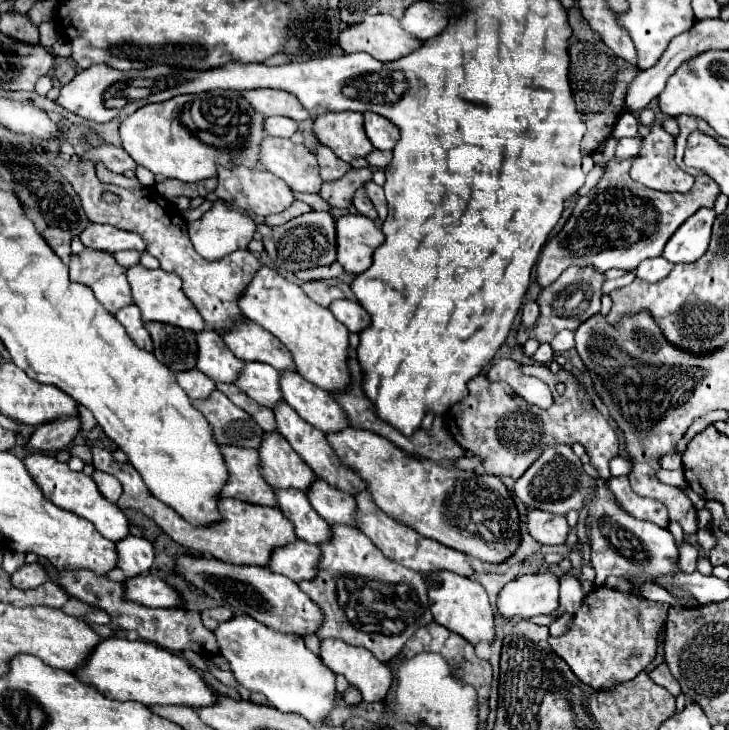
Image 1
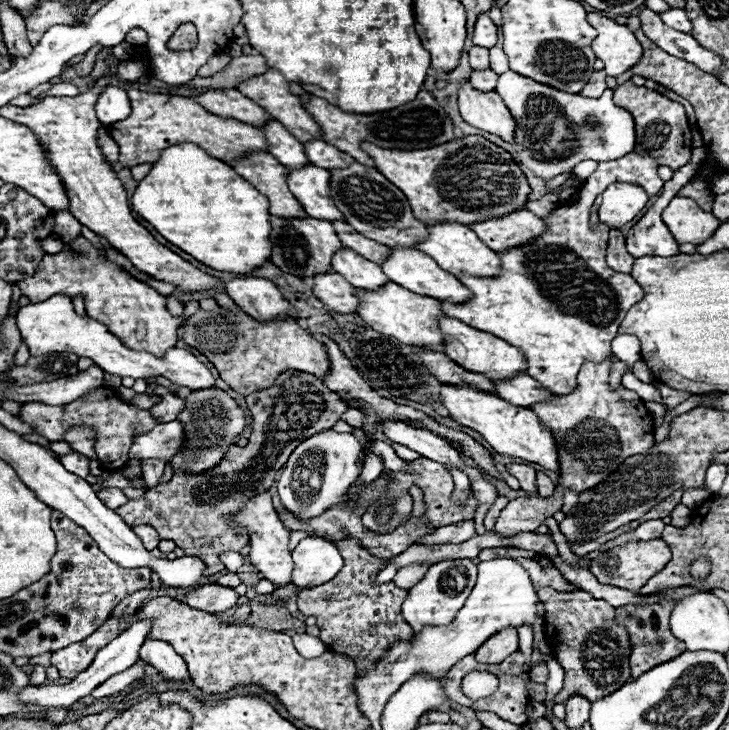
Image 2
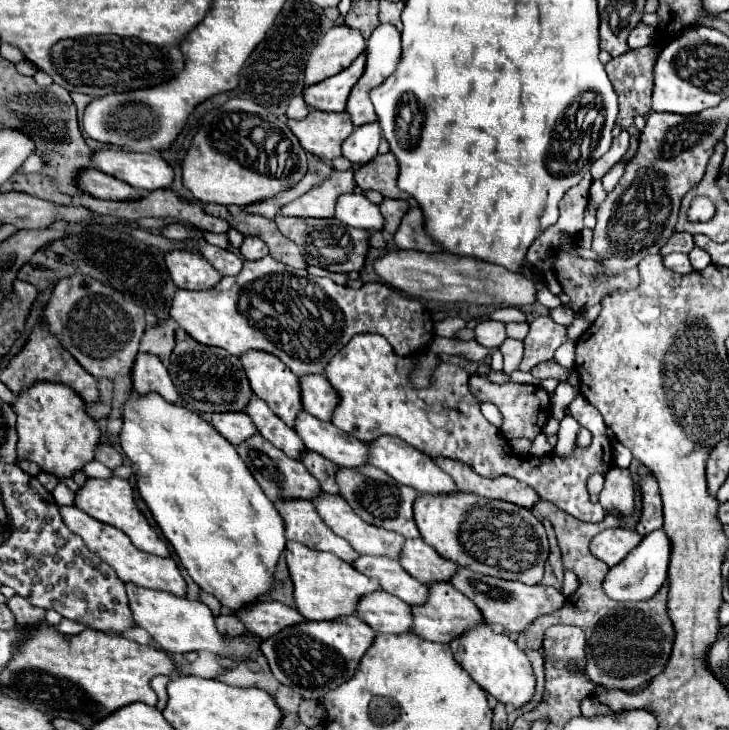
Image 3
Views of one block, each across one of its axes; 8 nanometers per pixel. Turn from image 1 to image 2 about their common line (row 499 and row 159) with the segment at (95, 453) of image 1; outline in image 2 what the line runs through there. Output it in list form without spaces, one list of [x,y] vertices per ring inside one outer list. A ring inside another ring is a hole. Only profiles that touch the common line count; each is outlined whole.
[[[126,88],[126,94],[130,98],[130,116],[110,124],[110,136],[118,142],[120,146],[120,164],[124,168],[132,168],[138,164],[154,162],[158,160],[160,152],[164,146],[170,144],[198,144],[210,156],[220,158],[220,160],[234,160],[238,152],[250,152],[254,148],[268,150],[264,134],[244,122],[238,120],[228,120],[222,116],[216,116],[196,104],[192,98],[182,98],[182,96],[168,96],[168,94],[154,94],[154,92],[144,92],[136,88]]]

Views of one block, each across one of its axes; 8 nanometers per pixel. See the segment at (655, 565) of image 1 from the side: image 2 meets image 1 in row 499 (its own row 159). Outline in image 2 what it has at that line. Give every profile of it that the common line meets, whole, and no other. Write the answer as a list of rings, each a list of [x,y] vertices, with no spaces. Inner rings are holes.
[[[508,70],[500,74],[496,92],[502,96],[516,122],[514,148],[518,152],[518,162],[528,166],[538,178],[550,180],[558,174],[572,172],[582,160],[606,162],[634,150],[634,120],[630,112],[612,102],[612,88],[600,98],[584,98]]]

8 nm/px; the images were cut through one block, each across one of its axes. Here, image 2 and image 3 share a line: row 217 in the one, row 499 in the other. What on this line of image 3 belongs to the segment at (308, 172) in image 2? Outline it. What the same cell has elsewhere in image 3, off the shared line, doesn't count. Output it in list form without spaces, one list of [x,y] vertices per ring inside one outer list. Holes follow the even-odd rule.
[[[322,492],[322,496],[314,496],[314,500],[310,500],[316,508],[316,512],[322,516],[322,520],[332,528],[334,534],[342,536],[358,554],[372,554],[372,556],[388,556],[388,558],[398,558],[400,546],[404,542],[404,536],[398,536],[398,532],[390,532],[378,526],[372,526],[368,522],[364,522],[360,516],[356,516],[352,512],[352,508],[336,494],[328,494]]]

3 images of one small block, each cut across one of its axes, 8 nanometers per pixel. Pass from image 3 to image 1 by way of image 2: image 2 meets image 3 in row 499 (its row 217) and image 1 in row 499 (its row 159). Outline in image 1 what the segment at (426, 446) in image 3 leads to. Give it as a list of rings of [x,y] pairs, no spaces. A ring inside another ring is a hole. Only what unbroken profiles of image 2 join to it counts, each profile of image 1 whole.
[[[628,476],[620,478],[610,478],[610,490],[618,498],[618,502],[628,508],[628,512],[640,520],[650,520],[660,526],[668,526],[668,516],[666,516],[666,506],[658,504],[656,500],[642,498],[632,492],[628,484]]]

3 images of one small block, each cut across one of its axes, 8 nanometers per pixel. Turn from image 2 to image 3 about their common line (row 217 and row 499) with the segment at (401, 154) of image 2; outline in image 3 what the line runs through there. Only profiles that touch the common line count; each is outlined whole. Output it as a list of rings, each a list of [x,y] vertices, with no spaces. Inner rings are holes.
[[[454,492],[452,496],[420,494],[414,502],[414,520],[420,536],[442,558],[458,566],[524,584],[542,580],[542,568],[548,560],[548,538],[542,522],[528,508],[506,504],[506,500],[486,500],[470,492]]]

